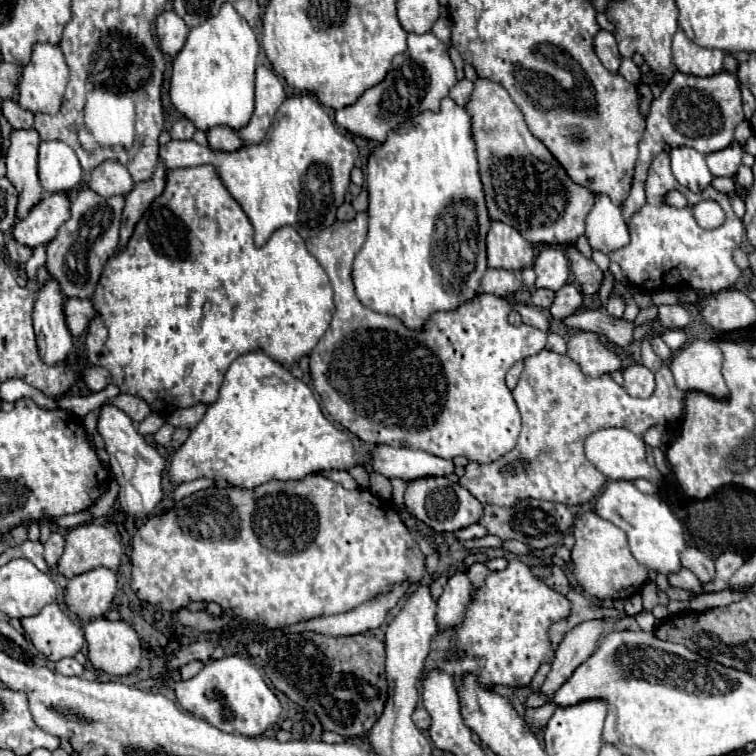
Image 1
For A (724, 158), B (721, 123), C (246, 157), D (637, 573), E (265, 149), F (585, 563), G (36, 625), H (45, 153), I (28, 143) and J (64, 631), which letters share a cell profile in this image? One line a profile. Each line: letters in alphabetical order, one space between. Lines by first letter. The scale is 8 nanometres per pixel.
A
B
C E
D F
G J
H
I

